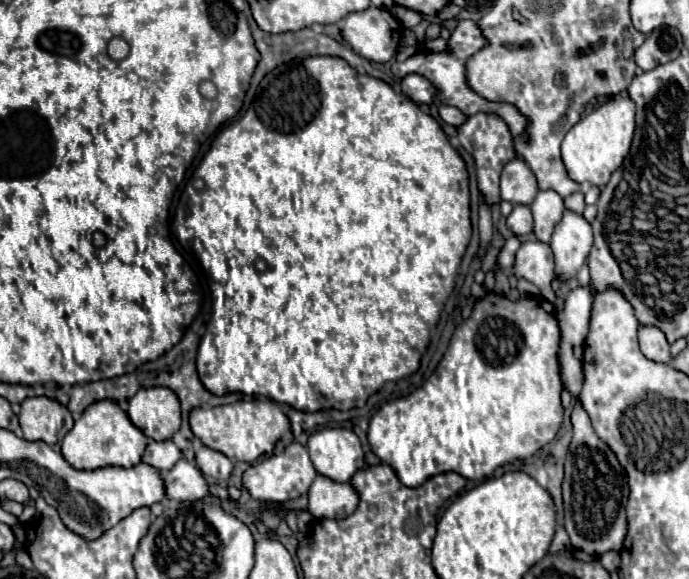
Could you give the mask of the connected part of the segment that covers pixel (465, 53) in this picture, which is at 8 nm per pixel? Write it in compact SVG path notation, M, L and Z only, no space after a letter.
M460 19L456 29L452 31L450 39L448 39L448 49L446 51L418 51L416 55L408 57L406 61L394 61L392 63L392 73L396 77L404 77L408 73L418 73L422 77L426 77L434 87L436 87L436 101L438 103L444 103L444 105L452 105L452 107L458 107L466 117L468 115L476 115L480 111L484 113L492 113L492 115L498 115L510 129L512 137L518 137L526 131L528 127L528 117L522 115L518 111L518 107L514 107L512 103L494 103L494 101L488 101L484 99L482 95L474 93L470 87L468 87L468 81L466 81L466 61L476 53L480 51L482 47L486 47L488 41L486 37L482 35L480 27L476 25L476 21L470 21L470 19Z

